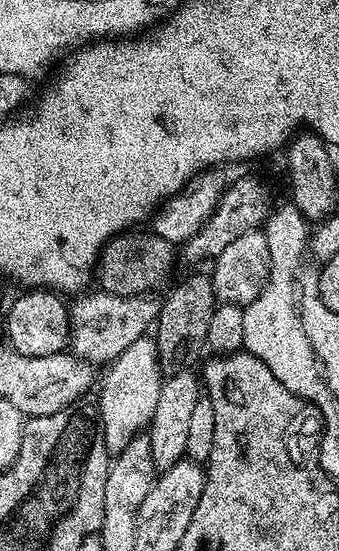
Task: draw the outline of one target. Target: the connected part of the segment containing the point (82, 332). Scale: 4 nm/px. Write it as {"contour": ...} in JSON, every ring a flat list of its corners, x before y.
{"contour":[[101,289,93,291,85,292,71,302,70,345,78,357,99,365,114,361,135,339,145,336,155,324,161,304,148,295,118,296]]}

